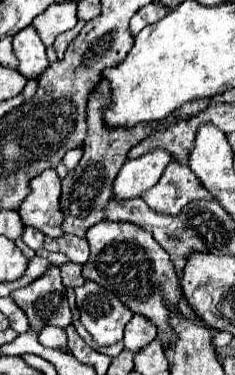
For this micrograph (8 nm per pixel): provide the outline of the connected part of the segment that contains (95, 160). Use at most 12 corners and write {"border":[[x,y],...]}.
{"border":[[100,81],[88,141],[62,179],[62,231],[84,237],[104,221],[118,169],[154,127],[104,129]]}

